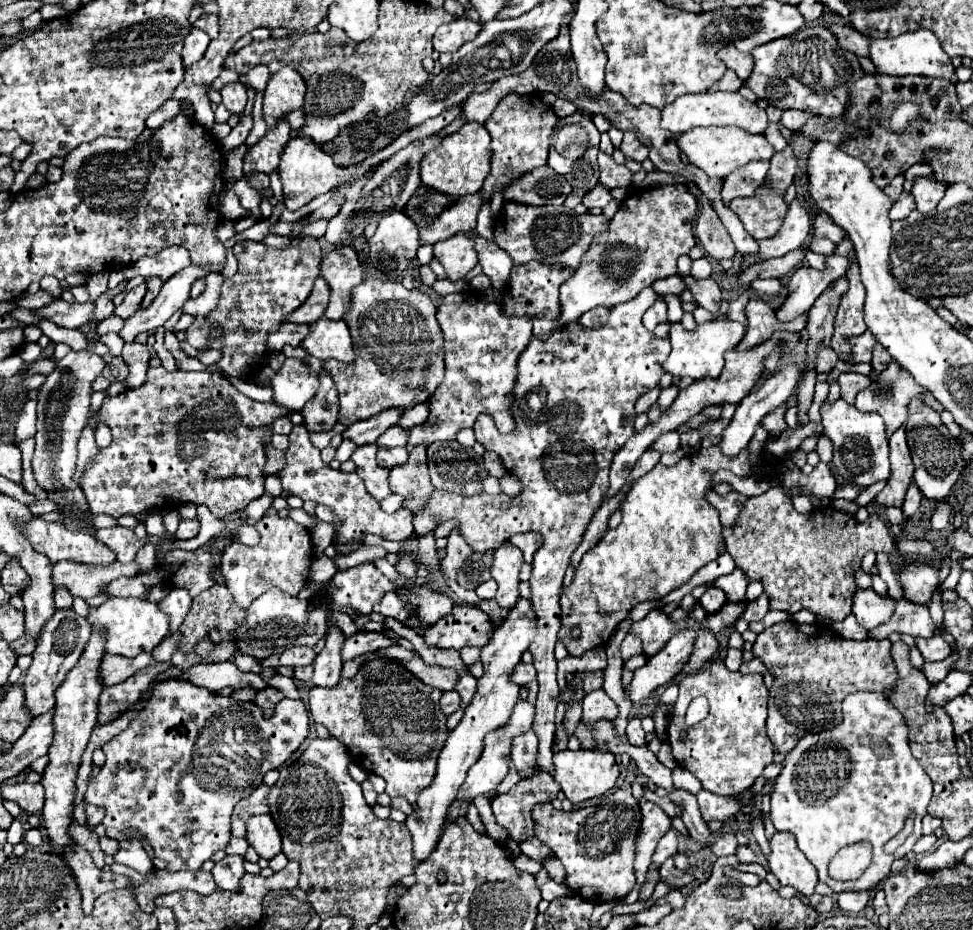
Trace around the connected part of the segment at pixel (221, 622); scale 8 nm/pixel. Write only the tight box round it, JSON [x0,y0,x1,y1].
[171,583,245,669]

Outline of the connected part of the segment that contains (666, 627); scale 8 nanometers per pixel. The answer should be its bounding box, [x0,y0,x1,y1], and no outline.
[631,609,699,655]

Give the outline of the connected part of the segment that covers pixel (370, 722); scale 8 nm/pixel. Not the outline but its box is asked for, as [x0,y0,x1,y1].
[309,659,449,809]

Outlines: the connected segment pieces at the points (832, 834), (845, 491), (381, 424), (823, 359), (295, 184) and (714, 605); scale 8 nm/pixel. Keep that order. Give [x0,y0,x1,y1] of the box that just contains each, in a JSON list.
[[769,691,931,893],[833,485,861,499],[343,409,401,445],[817,347,839,373],[279,109,459,211],[699,587,727,613]]

